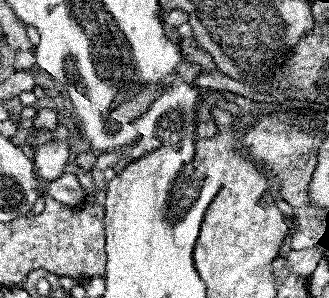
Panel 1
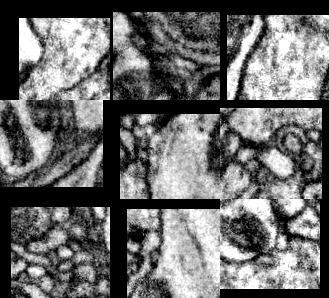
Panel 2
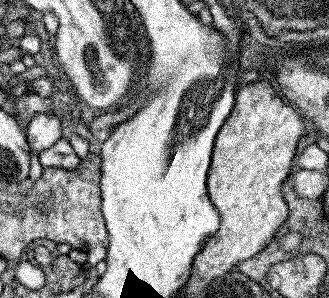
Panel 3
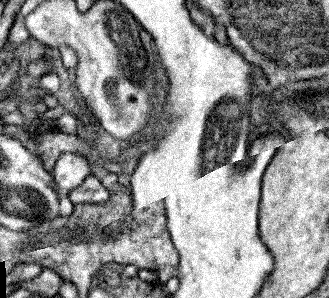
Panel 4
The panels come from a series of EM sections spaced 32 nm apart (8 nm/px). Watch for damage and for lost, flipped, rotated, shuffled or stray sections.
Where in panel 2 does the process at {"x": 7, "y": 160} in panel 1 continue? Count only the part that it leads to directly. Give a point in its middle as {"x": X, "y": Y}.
{"x": 236, "y": 219}

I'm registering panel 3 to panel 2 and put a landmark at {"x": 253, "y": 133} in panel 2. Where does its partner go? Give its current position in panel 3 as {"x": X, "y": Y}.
{"x": 4, "y": 245}

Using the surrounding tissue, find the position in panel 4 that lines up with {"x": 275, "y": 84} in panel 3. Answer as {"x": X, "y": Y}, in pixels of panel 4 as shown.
{"x": 286, "y": 134}

